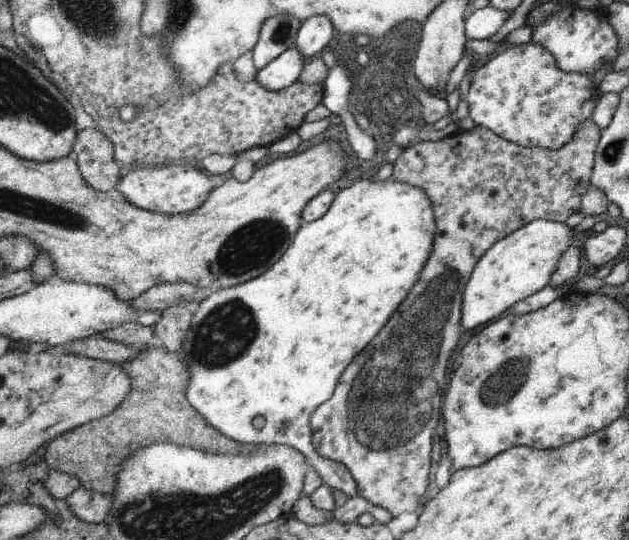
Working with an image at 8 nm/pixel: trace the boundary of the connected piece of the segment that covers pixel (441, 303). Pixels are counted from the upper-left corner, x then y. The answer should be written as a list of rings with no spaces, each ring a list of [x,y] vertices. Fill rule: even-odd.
[[[590,117],[580,123],[572,141],[552,151],[542,147],[522,147],[494,135],[486,127],[468,124],[464,130],[443,139],[408,146],[393,162],[392,181],[420,187],[432,201],[434,219],[437,220],[434,251],[404,305],[394,313],[372,345],[341,375],[329,401],[317,407],[312,415],[314,449],[326,459],[341,461],[358,483],[360,495],[370,503],[398,516],[404,511],[416,511],[426,502],[430,453],[434,435],[438,435],[438,428],[442,427],[442,409],[448,391],[447,363],[462,331],[466,332],[462,327],[461,307],[470,275],[490,247],[527,223],[534,220],[562,223],[580,212],[582,198],[593,185],[594,153],[601,133],[602,129]]]

